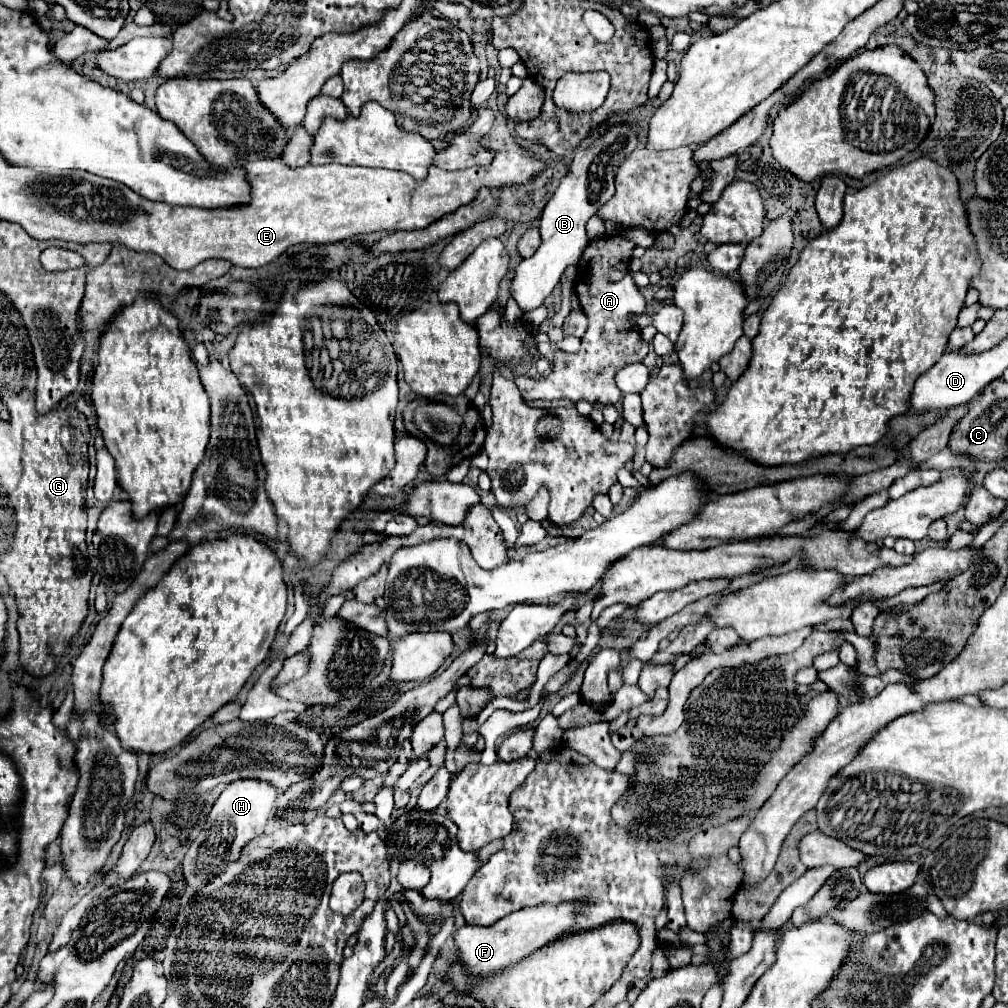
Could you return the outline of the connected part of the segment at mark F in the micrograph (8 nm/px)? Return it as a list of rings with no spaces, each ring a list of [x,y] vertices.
[[[536,905],[536,907],[524,907],[520,911],[514,911],[500,921],[496,921],[490,927],[476,927],[476,925],[464,925],[456,931],[456,957],[464,963],[464,967],[474,975],[490,975],[496,973],[532,951],[544,947],[546,943],[562,937],[564,933],[570,933],[572,929],[572,917],[576,917],[576,905]]]

